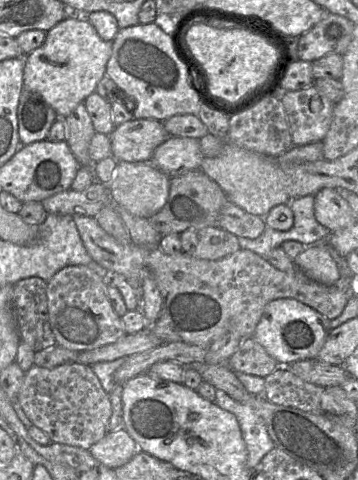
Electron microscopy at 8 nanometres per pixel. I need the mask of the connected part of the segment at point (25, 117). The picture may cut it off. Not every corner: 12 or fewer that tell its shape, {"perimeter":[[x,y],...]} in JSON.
{"perimeter":[[24,89],[17,108],[22,145],[47,140],[57,113]]}

